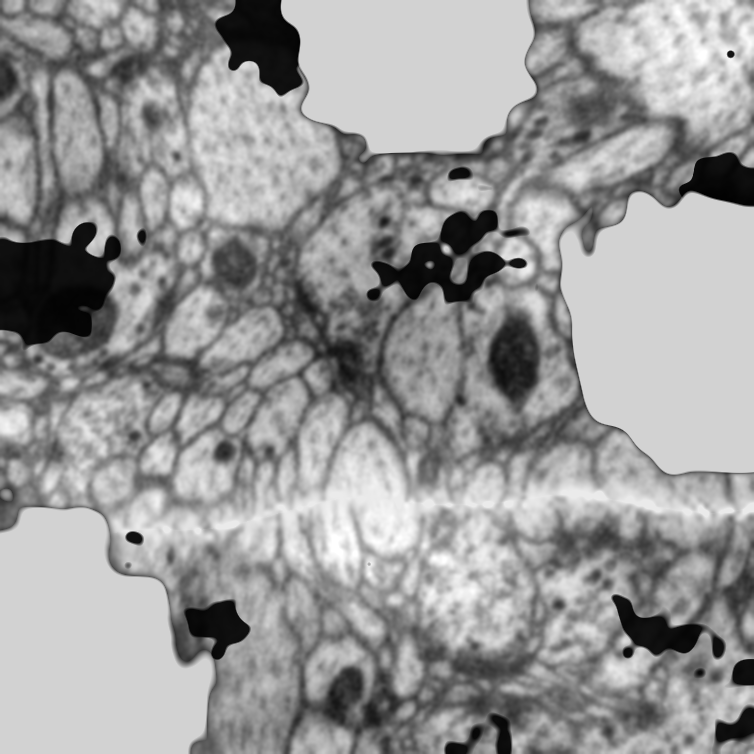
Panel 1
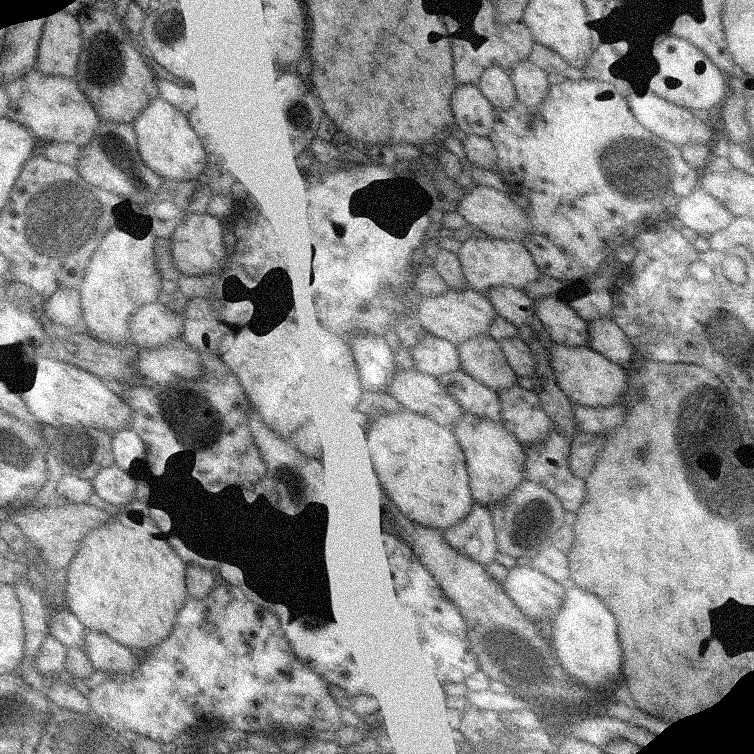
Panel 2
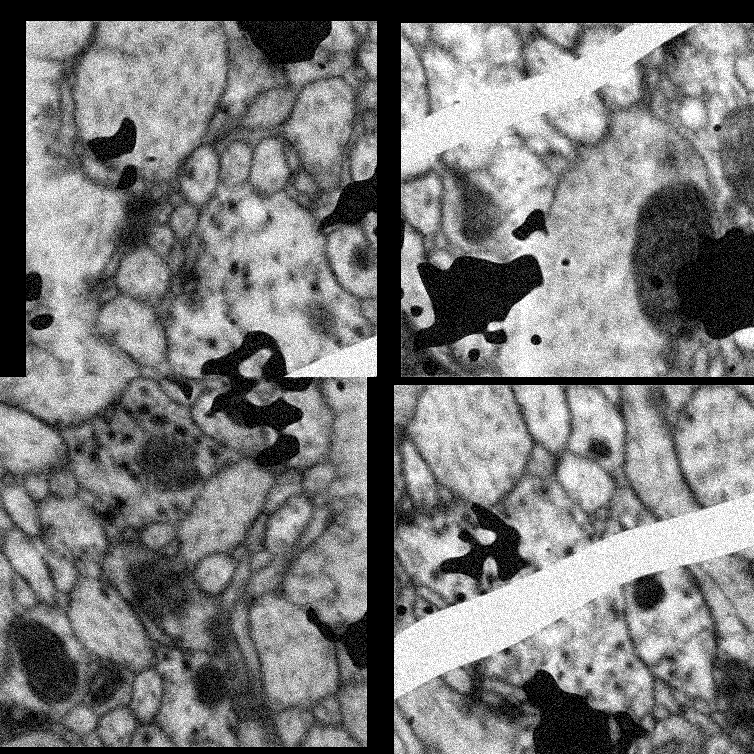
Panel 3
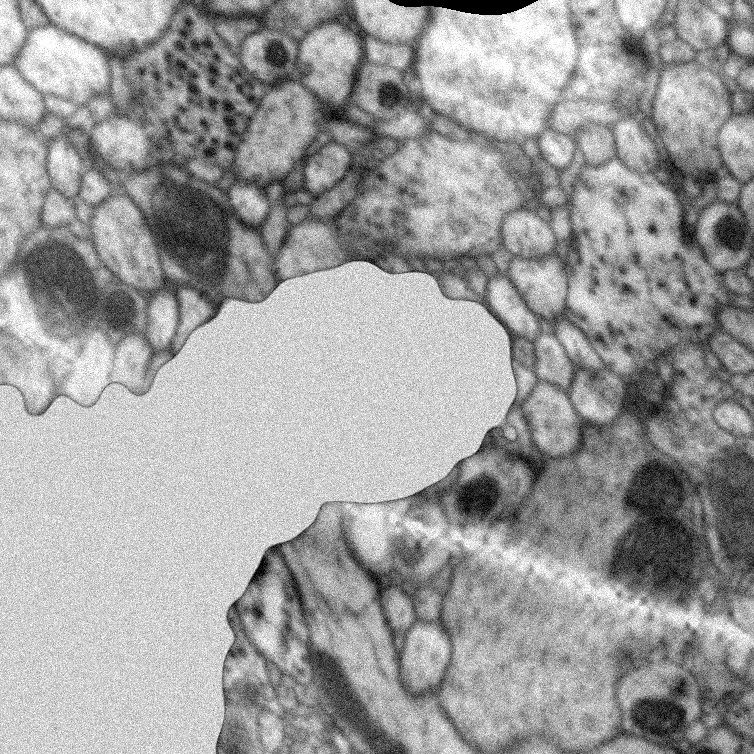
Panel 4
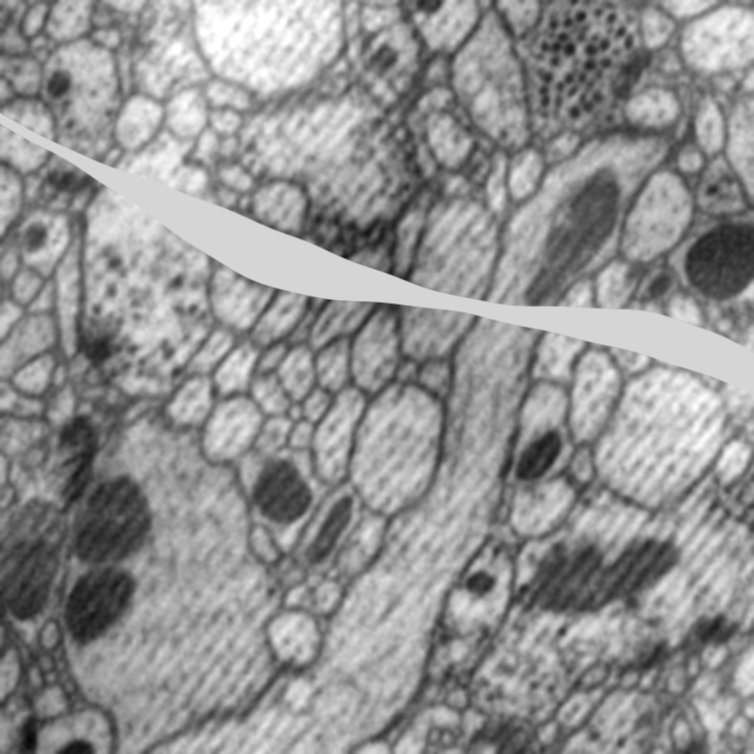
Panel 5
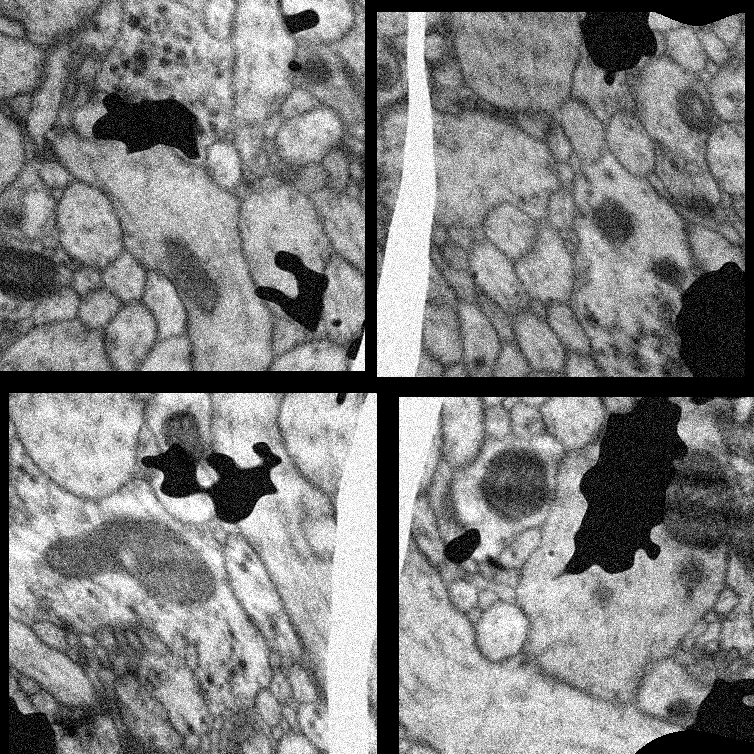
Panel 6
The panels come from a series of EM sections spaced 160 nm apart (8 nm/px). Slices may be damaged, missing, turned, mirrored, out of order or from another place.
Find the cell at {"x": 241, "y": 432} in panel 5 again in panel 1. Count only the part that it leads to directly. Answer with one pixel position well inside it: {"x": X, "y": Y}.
{"x": 208, "y": 466}

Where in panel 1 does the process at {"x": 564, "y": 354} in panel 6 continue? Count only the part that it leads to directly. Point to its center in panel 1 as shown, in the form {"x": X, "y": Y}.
{"x": 200, "y": 413}

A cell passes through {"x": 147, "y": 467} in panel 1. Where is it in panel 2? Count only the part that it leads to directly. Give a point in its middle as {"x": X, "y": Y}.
{"x": 606, "y": 338}

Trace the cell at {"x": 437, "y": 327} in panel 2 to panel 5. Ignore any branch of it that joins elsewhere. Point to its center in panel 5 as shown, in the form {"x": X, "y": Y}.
{"x": 345, "y": 312}

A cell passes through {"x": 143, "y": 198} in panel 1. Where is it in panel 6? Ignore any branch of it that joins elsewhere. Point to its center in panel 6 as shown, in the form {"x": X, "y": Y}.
{"x": 586, "y": 134}

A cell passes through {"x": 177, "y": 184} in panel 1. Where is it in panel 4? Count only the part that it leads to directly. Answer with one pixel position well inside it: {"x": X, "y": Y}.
{"x": 557, "y": 148}

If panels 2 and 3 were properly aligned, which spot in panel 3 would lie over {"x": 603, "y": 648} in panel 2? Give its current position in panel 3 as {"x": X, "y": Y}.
{"x": 480, "y": 366}

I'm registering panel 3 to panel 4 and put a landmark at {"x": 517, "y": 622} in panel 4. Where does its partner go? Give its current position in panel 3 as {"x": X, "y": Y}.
{"x": 578, "y": 300}

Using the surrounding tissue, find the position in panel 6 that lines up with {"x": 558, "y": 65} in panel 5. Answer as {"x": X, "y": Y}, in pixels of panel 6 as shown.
{"x": 185, "y": 83}

